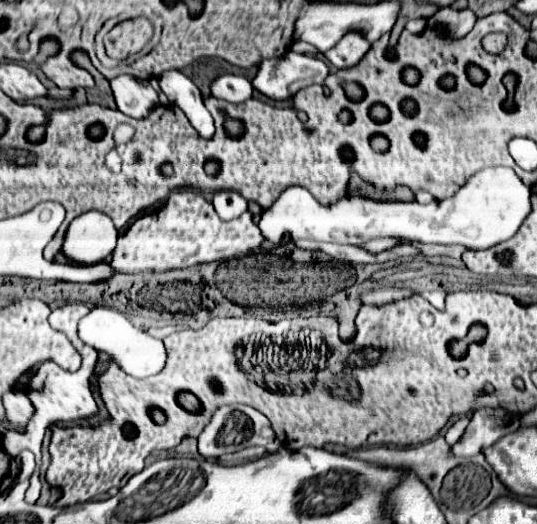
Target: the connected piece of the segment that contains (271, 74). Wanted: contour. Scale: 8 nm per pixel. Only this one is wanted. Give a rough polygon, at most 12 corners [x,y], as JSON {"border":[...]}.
{"border":[[289,51],[263,61],[253,87],[289,99],[323,83],[325,61]]}

